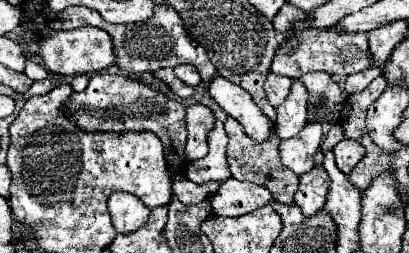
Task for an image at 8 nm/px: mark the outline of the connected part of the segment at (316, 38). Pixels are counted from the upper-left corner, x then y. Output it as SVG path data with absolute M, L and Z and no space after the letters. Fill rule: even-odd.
M304 29L296 35L288 37L276 51L272 61L274 75L286 75L290 79L298 79L310 71L326 71L330 75L352 75L372 67L372 53L368 51L366 33L340 35L332 29Z

